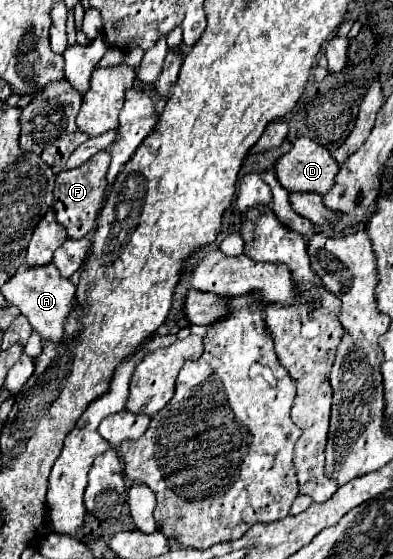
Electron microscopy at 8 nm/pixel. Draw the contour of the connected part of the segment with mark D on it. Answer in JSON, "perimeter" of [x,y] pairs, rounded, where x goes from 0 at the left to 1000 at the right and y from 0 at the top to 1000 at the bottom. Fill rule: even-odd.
{"perimeter":[[[758,247],[743,261],[738,272],[728,272],[702,293],[697,293],[697,304],[702,304],[702,318],[707,326],[738,340],[738,343],[804,343],[804,347],[830,347],[845,333],[850,333],[850,315],[860,311],[860,293],[855,286],[840,279],[840,272],[804,258],[799,250],[789,247]]]}

